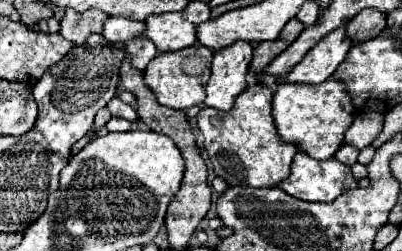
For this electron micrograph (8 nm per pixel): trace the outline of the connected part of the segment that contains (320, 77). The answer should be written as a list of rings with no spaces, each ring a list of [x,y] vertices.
[[[343,24],[337,30],[329,32],[323,40],[319,40],[319,44],[313,46],[313,50],[309,50],[297,66],[293,66],[291,74],[279,78],[277,84],[309,84],[309,86],[321,84],[345,60],[349,48],[351,42],[345,36],[345,24]]]

